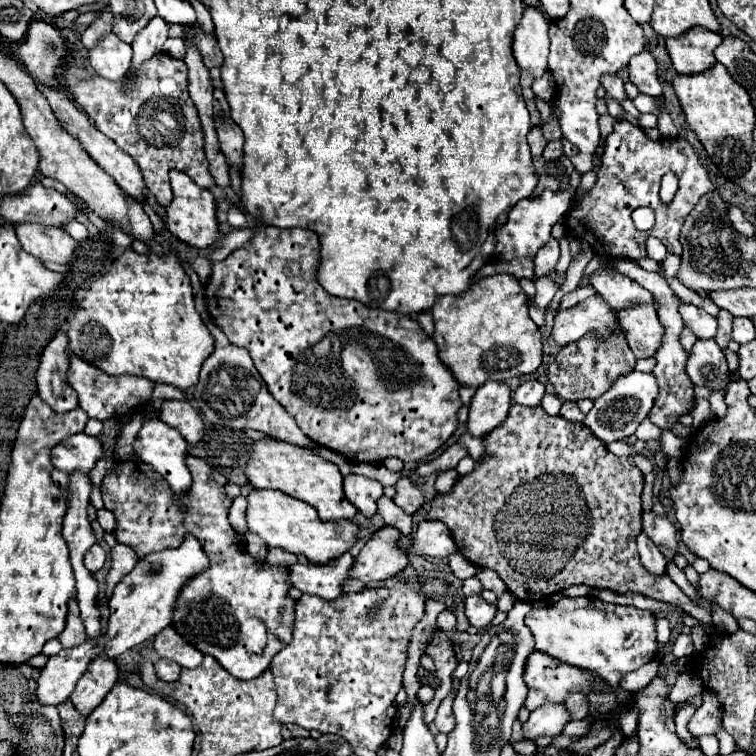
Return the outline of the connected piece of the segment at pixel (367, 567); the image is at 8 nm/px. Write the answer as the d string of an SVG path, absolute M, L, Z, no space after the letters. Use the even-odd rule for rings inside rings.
M383 525L363 545L359 557L353 563L351 579L363 583L385 581L399 575L407 567L407 555L399 547L401 531L391 525Z

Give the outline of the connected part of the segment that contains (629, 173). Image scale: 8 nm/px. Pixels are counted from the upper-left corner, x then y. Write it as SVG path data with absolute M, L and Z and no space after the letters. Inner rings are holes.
M619 121L613 127L613 133L607 137L603 151L603 165L597 171L595 187L573 205L567 213L567 229L577 239L587 241L593 251L605 259L615 259L619 255L637 261L645 257L645 239L649 235L657 237L669 253L681 255L679 231L687 213L695 207L701 193L713 189L713 183L707 175L707 169L699 163L693 147L681 137L661 137L653 141L647 133L631 125L629 121ZM673 171L679 179L679 189L669 207L659 201L659 185L665 173ZM637 207L651 207L655 211L655 227L651 231L637 231L631 213Z

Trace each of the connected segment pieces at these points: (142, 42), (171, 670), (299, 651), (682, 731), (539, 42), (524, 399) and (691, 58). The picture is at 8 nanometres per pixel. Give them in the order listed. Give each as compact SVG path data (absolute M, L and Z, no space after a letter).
M155 17L147 27L143 27L141 33L137 33L135 41L131 43L131 47L133 47L133 63L131 65L135 69L143 61L147 61L153 55L163 51L163 43L167 41L167 29L169 29L169 25L161 17Z
M157 661L155 663L155 675L157 675L157 679L161 679L165 683L177 681L179 673L181 673L181 667L175 665L173 661Z
M435 579L431 583L425 583L423 587L425 587L425 593L419 595L419 593L413 593L411 585L397 583L393 589L385 589L383 587L383 589L365 589L361 593L345 593L345 595L337 597L335 601L325 601L325 599L315 597L315 595L301 595L301 599L297 601L297 611L295 611L293 641L277 657L273 657L273 661L271 661L273 675L275 675L275 685L277 685L277 693L279 693L277 707L275 707L275 713L273 713L275 719L281 721L281 723L295 723L295 725L301 725L305 729L319 729L321 733L341 735L343 739L347 739L347 743L351 747L365 747L369 751L377 751L379 747L383 747L385 741L389 739L391 731L393 731L393 723L395 723L395 715L397 715L397 709L393 707L393 701L395 701L397 691L401 689L401 683L403 683L403 671L405 671L407 645L409 645L411 631L421 621L421 617L425 613L425 601L427 599L441 599L449 591L449 587L441 579Z
M689 702L683 704L682 707L685 708L681 708L674 718L677 735L679 735L679 739L683 739L685 743L689 743L691 747L699 747L699 741L687 729L687 723L697 708Z
M525 5L523 17L513 31L513 57L517 65L535 77L547 73L549 57L549 21L537 7Z
M531 379L527 383L523 383L515 395L513 395L513 401L519 403L519 405L527 405L527 407L537 407L541 405L541 399L545 395L545 385L539 383L537 379Z
M693 27L679 37L667 39L665 47L677 73L695 75L715 65L713 51L721 41L723 37L719 33L703 27Z

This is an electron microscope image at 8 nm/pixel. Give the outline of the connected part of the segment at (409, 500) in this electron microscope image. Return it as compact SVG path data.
M401 477L401 479L397 481L395 489L397 489L397 495L395 495L393 501L395 501L405 513L415 515L415 513L423 507L423 503L425 503L423 493L421 493L407 477Z

